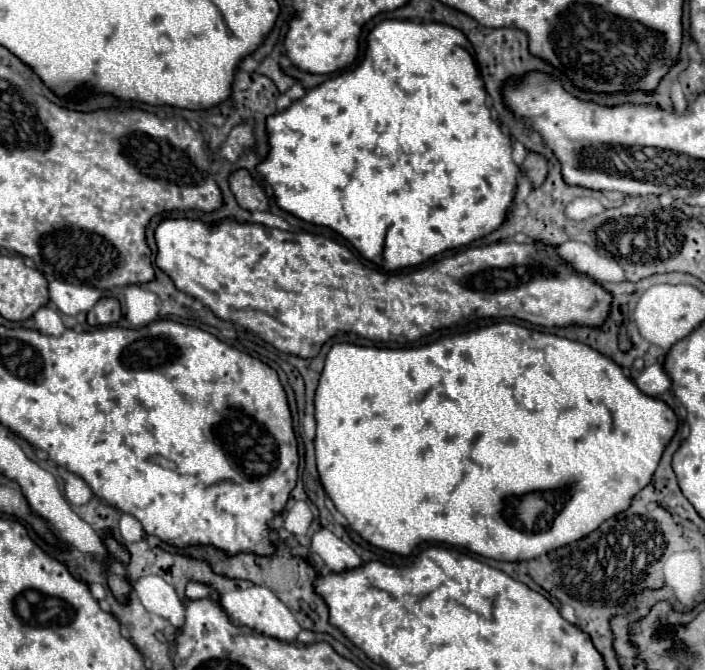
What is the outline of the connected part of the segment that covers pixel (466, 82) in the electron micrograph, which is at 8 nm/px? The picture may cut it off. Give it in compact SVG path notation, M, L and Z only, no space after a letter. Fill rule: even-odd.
M385 19L377 23L367 33L367 49L363 61L333 79L309 89L301 99L293 101L285 111L267 117L267 135L269 135L269 155L257 165L257 173L271 185L275 193L275 201L283 211L305 219L315 225L329 227L343 235L365 259L373 261L385 271L397 271L403 267L417 267L433 259L435 255L469 245L475 239L485 237L487 233L499 229L505 221L507 209L511 207L515 195L515 183L519 167L511 159L511 139L501 133L501 129L493 123L489 109L485 105L485 87L477 73L475 61L471 57L471 45L467 37L445 23L415 23L415 21L399 21Z

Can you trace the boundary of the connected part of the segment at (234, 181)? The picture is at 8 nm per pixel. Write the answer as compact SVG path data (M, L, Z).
M237 169L229 175L229 187L239 203L247 211L267 211L269 203L263 189L253 181L247 169Z

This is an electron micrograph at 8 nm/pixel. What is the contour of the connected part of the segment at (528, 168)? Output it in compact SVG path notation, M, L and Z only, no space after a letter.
M527 153L527 157L525 157L525 161L523 161L521 167L523 167L529 183L531 183L533 187L541 187L541 183L543 183L545 177L547 177L547 163L545 163L545 159L543 159L541 155Z

